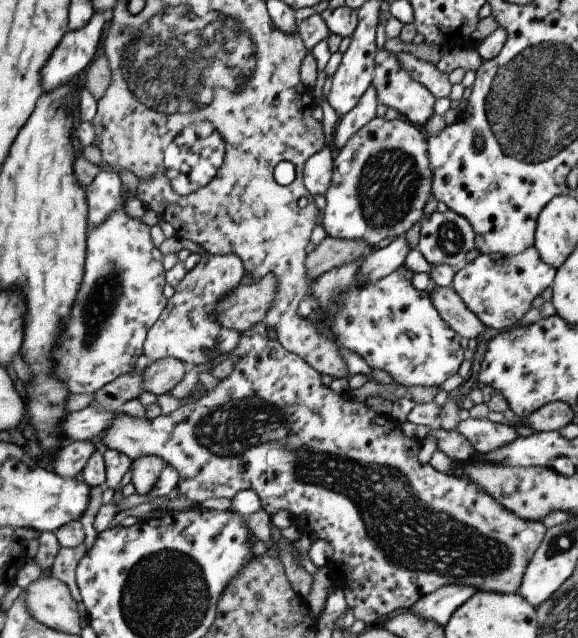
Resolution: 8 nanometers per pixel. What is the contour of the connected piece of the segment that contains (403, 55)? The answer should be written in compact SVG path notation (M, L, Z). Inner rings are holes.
M399 51L399 53L395 53L395 57L399 59L401 67L408 71L417 83L429 89L437 99L449 98L452 83L449 81L448 75L441 72L436 65L417 59L407 51Z

